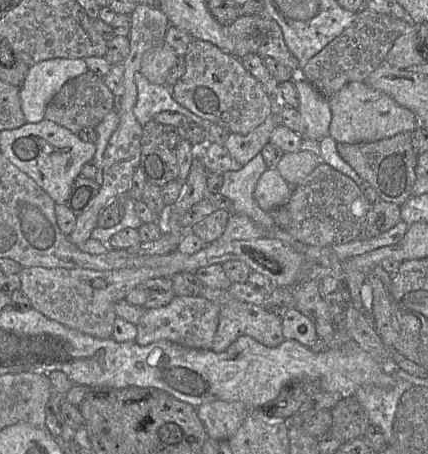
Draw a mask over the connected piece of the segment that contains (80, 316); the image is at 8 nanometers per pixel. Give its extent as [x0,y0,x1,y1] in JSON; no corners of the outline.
[20,267,172,339]

